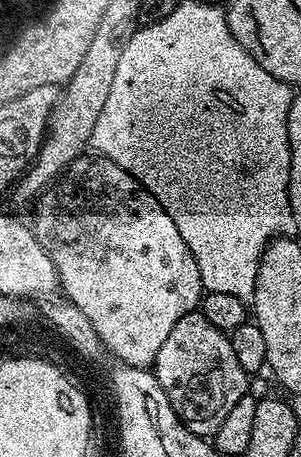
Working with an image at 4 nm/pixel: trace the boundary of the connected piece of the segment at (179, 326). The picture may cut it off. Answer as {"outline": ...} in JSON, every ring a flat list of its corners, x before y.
{"outline":[[198,311,174,323,158,350,154,372,178,419,191,433,205,439,215,438,234,403,249,392,250,374,238,363,229,334,218,331]]}

